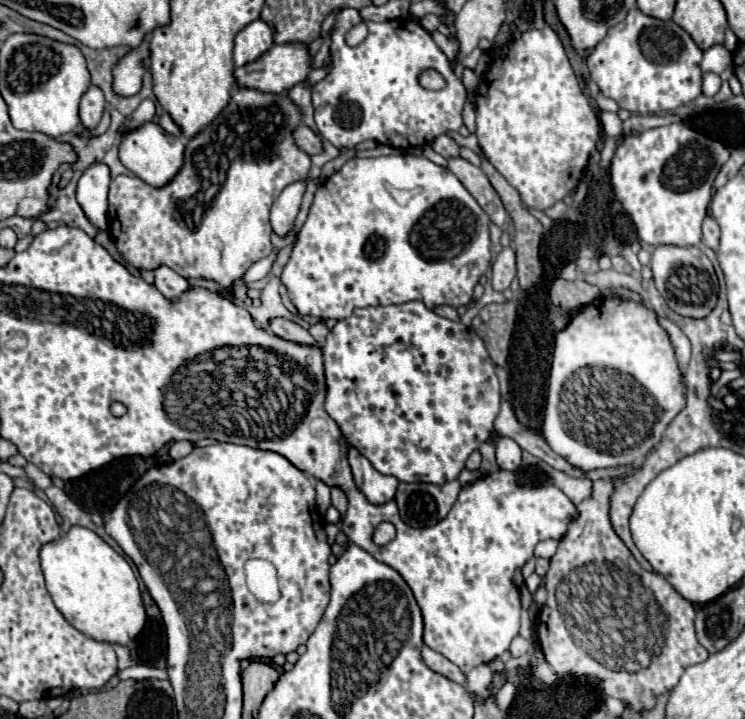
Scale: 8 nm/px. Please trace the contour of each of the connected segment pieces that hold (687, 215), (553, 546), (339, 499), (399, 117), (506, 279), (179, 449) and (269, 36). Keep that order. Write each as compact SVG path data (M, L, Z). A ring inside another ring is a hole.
M671 123L655 129L647 129L639 135L627 135L611 159L611 183L617 199L623 203L625 211L631 215L641 243L657 245L677 245L693 247L701 241L701 221L707 215L707 205L713 193L713 181L721 165L729 159L729 149L711 137L701 135L685 127L683 123Z
M547 539L547 541L537 543L535 557L547 557L547 559L551 559L555 555L555 551L557 551L557 545L559 545L557 539Z
M333 487L333 491L331 491L331 499L333 499L333 505L337 507L337 511L341 513L341 517L345 515L345 509L347 509L347 499L345 499L345 493L341 491L341 489L337 489L337 487Z
M341 9L331 37L331 53L325 61L331 65L331 71L323 81L313 85L315 123L321 137L339 149L351 149L367 139L399 149L421 147L447 131L459 131L467 91L453 73L445 53L419 21L369 21L367 37L359 45L349 47L345 35L357 23L361 23L357 9ZM427 67L443 75L443 89L429 91L419 85L417 77Z
M505 247L497 261L493 263L493 279L491 285L495 291L505 291L509 287L509 283L515 279L515 253L511 247Z
M177 441L177 443L171 445L169 455L171 455L171 459L181 459L181 457L189 455L191 451L193 451L193 445L189 441Z
M257 19L253 23L249 23L245 29L241 29L235 37L235 65L247 65L255 59L259 59L265 51L269 51L273 47L273 29Z

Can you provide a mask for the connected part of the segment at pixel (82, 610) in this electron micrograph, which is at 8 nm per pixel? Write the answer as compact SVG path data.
M73 525L59 539L45 543L39 551L39 559L55 607L75 629L97 641L121 645L129 645L141 633L145 607L135 573L95 531Z

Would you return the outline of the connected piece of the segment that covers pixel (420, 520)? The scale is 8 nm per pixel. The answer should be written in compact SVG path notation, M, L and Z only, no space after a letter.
M459 481L445 485L431 483L399 483L395 501L401 511L401 519L411 527L431 527L439 523L453 507L461 491Z

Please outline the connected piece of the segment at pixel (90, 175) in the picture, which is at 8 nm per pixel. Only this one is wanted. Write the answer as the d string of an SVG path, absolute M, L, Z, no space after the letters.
M97 161L83 171L77 185L77 201L91 223L99 229L108 229L108 192L111 175L109 167Z

